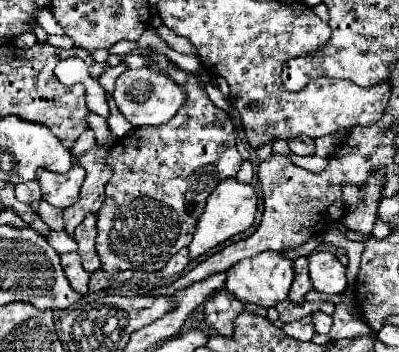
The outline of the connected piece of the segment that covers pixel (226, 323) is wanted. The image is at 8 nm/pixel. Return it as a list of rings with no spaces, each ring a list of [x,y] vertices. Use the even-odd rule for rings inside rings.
[[[229,296],[231,298],[231,306],[229,310],[215,310],[215,304],[213,304],[213,298],[209,298],[205,302],[205,322],[207,326],[213,328],[213,332],[217,332],[219,336],[231,336],[233,332],[233,324],[235,324],[235,318],[243,312],[243,304],[239,304],[239,300],[235,300],[235,296]]]

